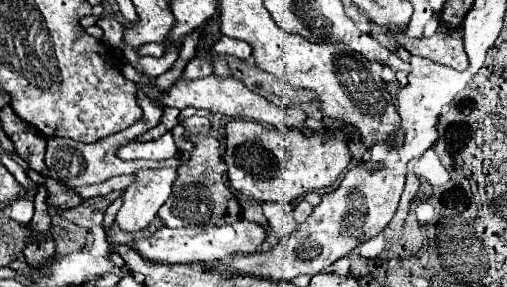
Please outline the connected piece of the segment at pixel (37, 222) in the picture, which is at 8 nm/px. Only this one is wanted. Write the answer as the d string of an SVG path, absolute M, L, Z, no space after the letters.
M38 185L38 193L36 193L36 199L34 199L34 203L36 203L36 213L34 213L34 217L32 217L32 221L30 221L30 225L38 231L38 233L42 233L44 237L50 233L48 229L50 229L50 215L48 215L48 203L46 203L46 199L48 199L48 193L44 191L46 187L44 185Z

